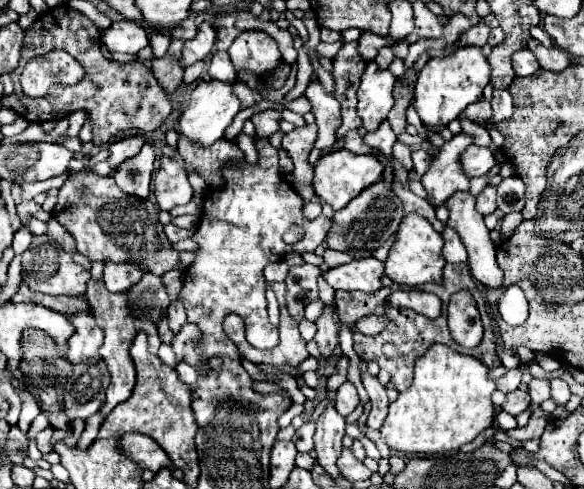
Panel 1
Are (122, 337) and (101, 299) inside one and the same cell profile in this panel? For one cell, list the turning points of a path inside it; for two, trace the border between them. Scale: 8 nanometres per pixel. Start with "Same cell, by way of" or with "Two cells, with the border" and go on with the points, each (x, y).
Same cell, by way of (114, 316)

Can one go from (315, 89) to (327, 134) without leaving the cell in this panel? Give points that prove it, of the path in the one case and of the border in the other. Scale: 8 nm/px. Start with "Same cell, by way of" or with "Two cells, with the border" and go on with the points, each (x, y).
Same cell, by way of (322, 112)

